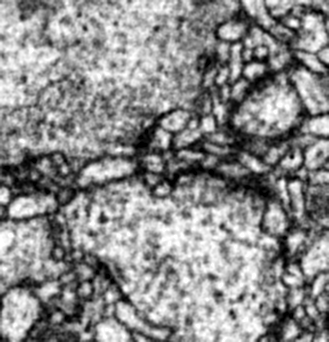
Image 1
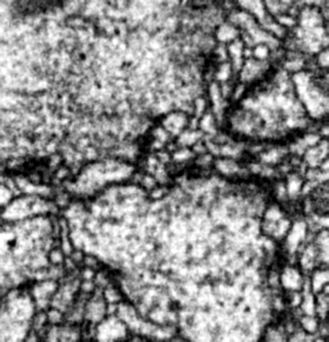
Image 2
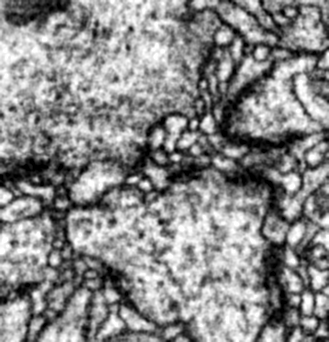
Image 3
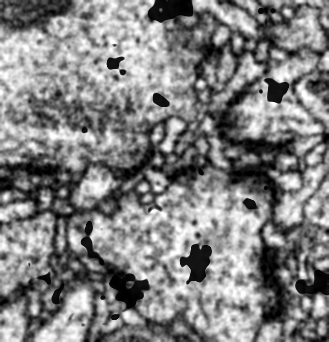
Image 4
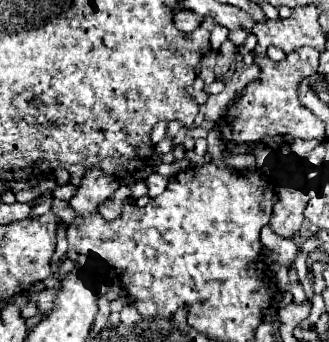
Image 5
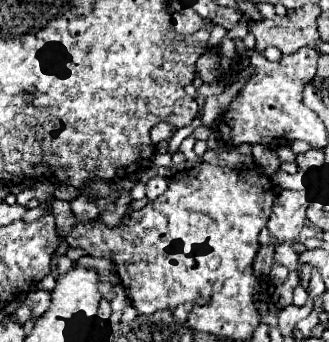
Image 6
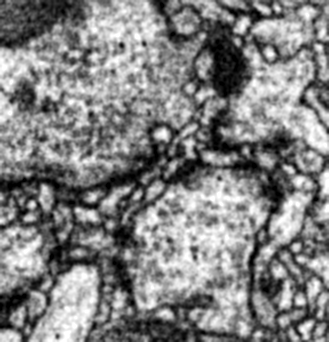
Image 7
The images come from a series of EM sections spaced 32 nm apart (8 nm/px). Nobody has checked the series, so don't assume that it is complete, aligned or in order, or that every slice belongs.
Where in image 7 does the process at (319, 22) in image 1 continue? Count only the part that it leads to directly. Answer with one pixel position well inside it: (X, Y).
(294, 30)

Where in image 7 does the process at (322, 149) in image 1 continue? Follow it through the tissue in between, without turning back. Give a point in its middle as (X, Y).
(307, 161)

